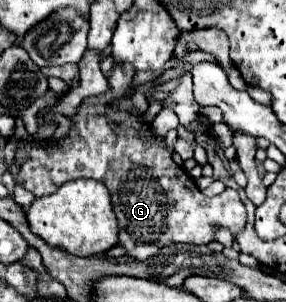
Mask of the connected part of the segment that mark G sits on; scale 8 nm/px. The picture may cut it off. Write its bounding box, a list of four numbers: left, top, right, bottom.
[17,67,247,261]

